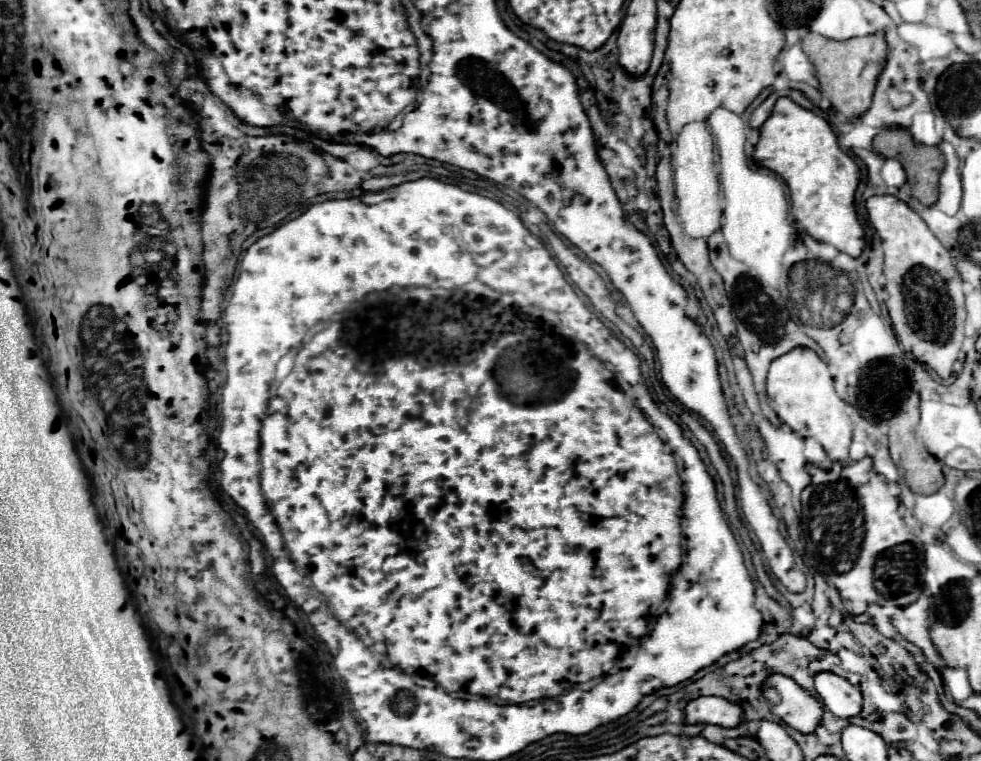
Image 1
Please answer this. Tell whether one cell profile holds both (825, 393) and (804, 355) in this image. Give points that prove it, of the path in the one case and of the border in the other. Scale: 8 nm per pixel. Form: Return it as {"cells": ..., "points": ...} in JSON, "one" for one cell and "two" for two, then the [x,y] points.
{"cells":"one","points":[[811,376]]}

